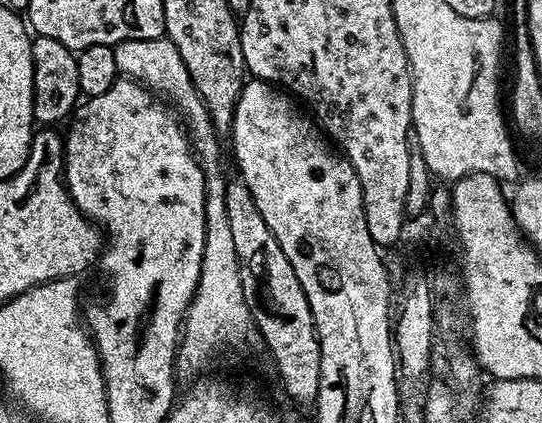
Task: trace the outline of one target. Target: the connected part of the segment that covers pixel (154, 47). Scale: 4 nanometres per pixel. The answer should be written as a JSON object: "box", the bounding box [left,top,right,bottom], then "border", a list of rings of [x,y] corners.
{"box":[113,37,228,205],"border":[[[163,37],[161,39],[126,39],[122,43],[113,44],[113,48],[116,53],[116,69],[119,76],[143,83],[159,97],[165,97],[167,100],[174,99],[173,106],[180,112],[188,128],[194,154],[201,160],[202,170],[206,172],[207,200],[221,205],[224,201],[228,179],[227,176],[224,177],[218,172],[218,142],[220,139],[208,117],[202,98],[198,96],[198,90],[192,85],[192,77],[188,75],[188,69],[184,67],[184,61],[180,58],[176,45],[172,45],[170,39]]]}

